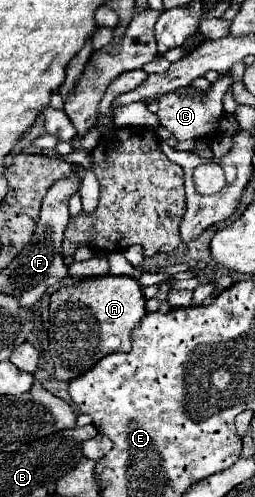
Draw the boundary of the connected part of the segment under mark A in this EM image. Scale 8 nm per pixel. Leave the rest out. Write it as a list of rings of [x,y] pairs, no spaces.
[[[101,276],[75,286],[59,288],[49,304],[49,354],[55,364],[55,376],[71,382],[91,370],[103,356],[131,350],[131,330],[147,314],[141,284],[129,276]]]

